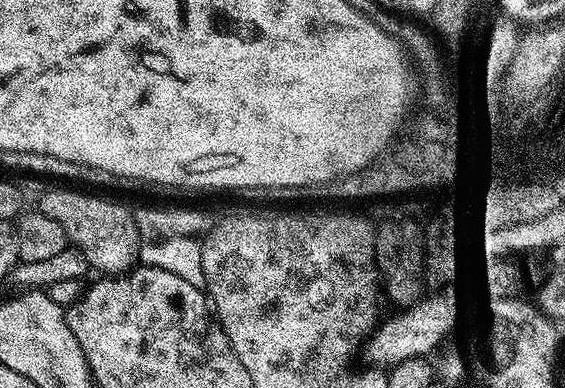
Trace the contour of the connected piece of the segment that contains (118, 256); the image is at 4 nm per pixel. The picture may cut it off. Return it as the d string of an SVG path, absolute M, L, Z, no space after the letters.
M52 190L44 193L37 211L58 221L67 234L69 243L78 246L91 269L102 274L119 274L130 270L139 257L140 241L133 211L118 202L90 196L76 190Z

